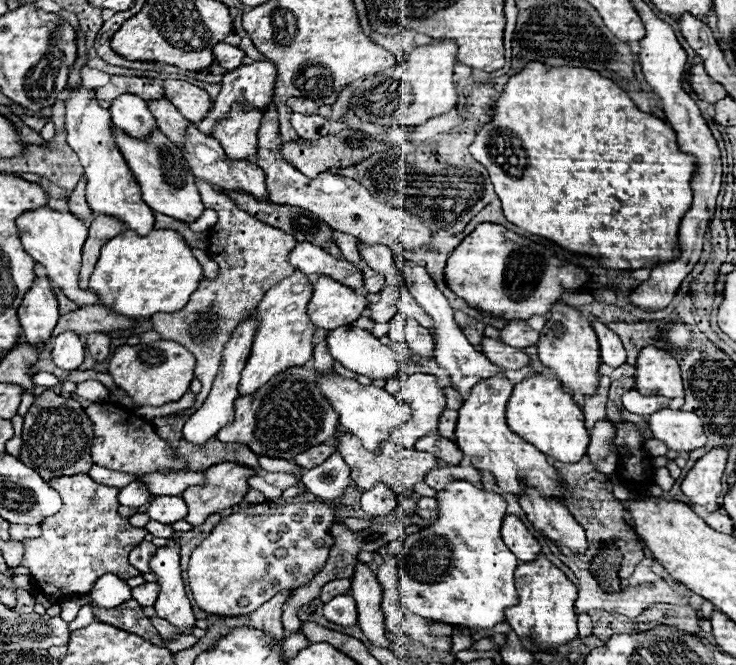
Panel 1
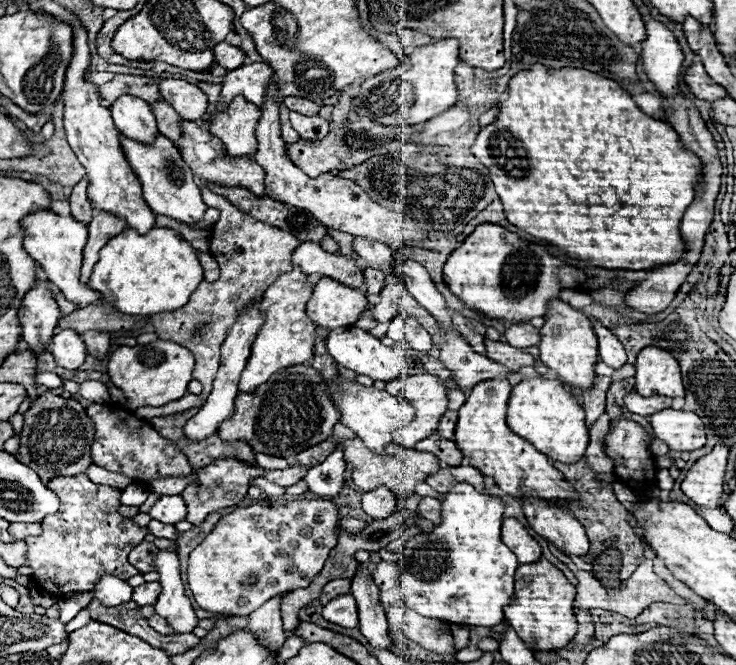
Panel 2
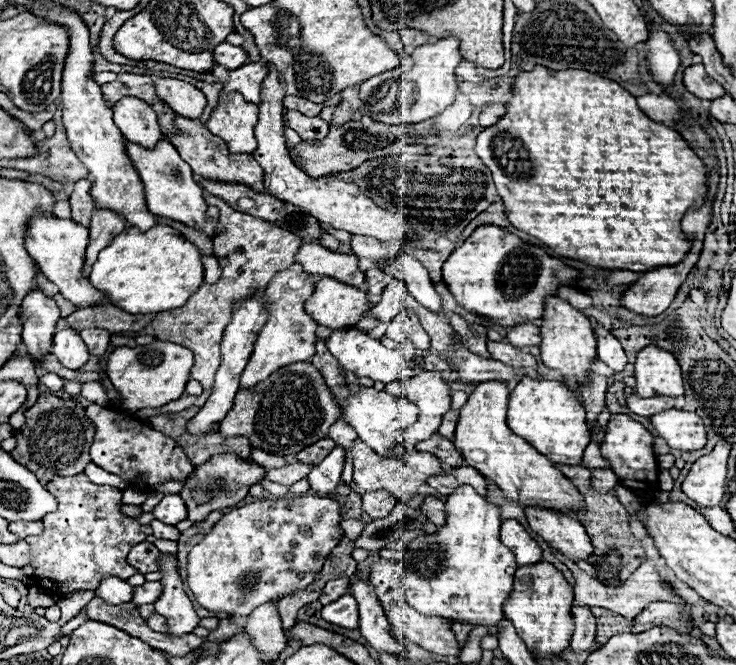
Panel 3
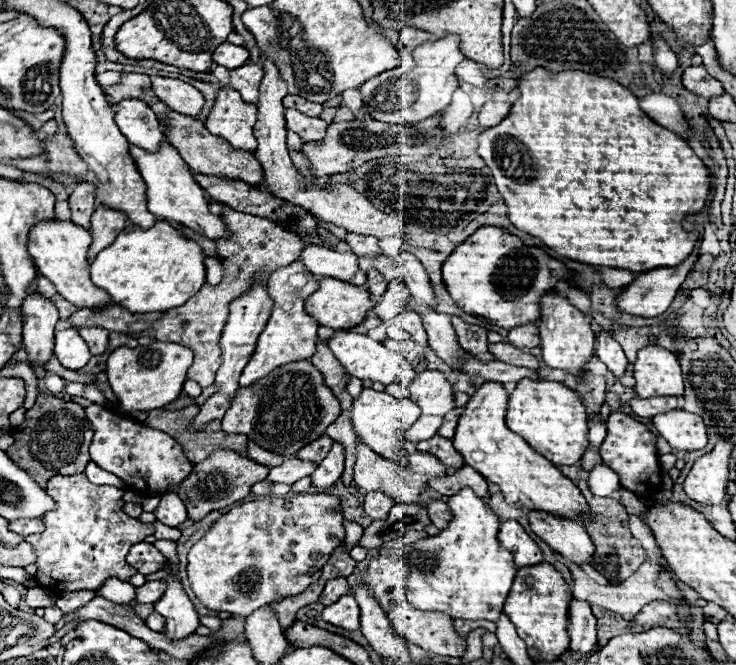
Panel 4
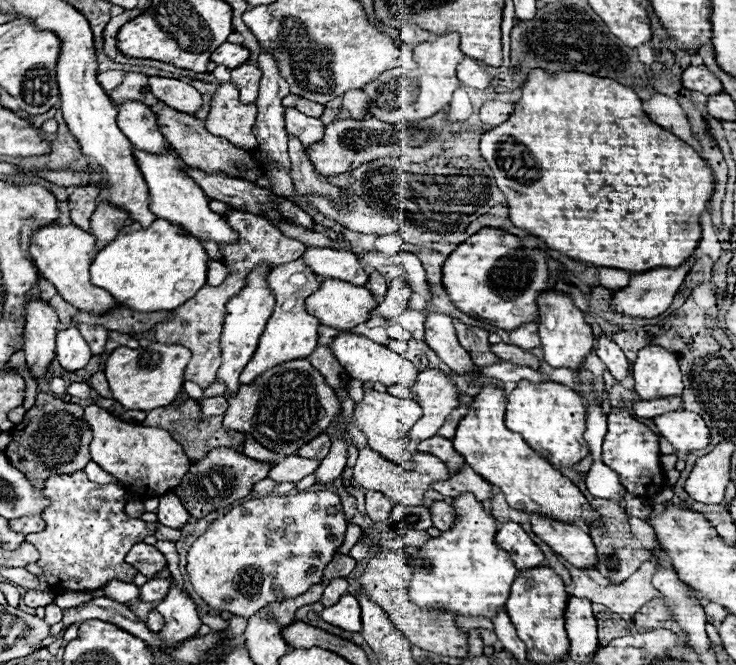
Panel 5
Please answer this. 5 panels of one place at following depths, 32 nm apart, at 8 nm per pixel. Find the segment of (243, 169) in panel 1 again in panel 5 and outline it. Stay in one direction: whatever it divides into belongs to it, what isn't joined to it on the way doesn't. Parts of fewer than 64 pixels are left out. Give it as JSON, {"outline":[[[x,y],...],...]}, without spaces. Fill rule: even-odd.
{"outline":[[[166,106],[158,112],[158,124],[160,124],[162,134],[166,136],[168,144],[178,152],[178,156],[186,162],[186,166],[208,172],[208,174],[222,172],[230,178],[244,178],[248,182],[256,182],[262,176],[262,172],[250,152],[236,150],[236,148],[232,148],[232,144],[228,144],[228,140],[212,136],[204,128],[204,122],[198,120],[196,116],[190,116],[190,114],[184,114],[184,112],[178,112],[178,110],[172,110]],[[240,166],[244,166],[244,170],[240,170]]]}

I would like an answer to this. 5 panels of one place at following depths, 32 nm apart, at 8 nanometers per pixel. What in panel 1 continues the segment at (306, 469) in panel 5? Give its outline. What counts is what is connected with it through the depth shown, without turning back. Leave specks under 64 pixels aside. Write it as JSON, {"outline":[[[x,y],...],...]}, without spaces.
{"outline":[[[278,472],[276,474],[264,474],[264,480],[272,486],[280,488],[280,490],[286,490],[286,488],[296,484],[296,478],[292,474],[278,474]]]}

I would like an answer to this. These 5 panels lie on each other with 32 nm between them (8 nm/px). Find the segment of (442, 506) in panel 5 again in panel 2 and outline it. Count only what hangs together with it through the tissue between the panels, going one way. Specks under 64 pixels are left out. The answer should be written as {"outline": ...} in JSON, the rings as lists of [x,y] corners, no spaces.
{"outline":[[[422,498],[420,500],[420,504],[418,504],[418,514],[422,516],[422,518],[428,518],[428,520],[432,520],[434,524],[438,524],[440,522],[440,500],[436,500],[436,498]]]}

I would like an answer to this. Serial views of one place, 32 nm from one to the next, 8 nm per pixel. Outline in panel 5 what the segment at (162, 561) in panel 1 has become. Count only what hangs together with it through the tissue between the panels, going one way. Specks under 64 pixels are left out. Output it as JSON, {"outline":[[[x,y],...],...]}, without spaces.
{"outline":[[[176,582],[170,584],[166,598],[156,604],[156,610],[166,620],[164,628],[160,630],[160,636],[164,636],[166,644],[176,644],[176,640],[188,640],[188,636],[196,636],[202,624],[194,602],[182,594]]]}

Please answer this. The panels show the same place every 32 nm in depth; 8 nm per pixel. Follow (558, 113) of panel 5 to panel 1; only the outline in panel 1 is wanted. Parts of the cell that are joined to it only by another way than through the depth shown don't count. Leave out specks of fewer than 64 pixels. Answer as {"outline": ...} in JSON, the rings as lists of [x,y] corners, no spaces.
{"outline":[[[530,62],[522,72],[518,72],[516,76],[512,76],[508,80],[508,84],[504,86],[500,98],[496,100],[496,104],[492,108],[492,120],[480,128],[480,132],[476,134],[476,140],[472,142],[472,146],[468,150],[474,160],[478,160],[482,166],[486,166],[490,180],[496,186],[494,190],[496,190],[498,198],[502,200],[502,210],[504,210],[506,220],[528,230],[530,234],[544,236],[574,254],[592,256],[594,260],[600,260],[600,264],[604,264],[606,268],[614,268],[614,270],[638,270],[638,268],[644,268],[644,264],[668,262],[678,254],[676,252],[678,224],[680,224],[684,212],[692,204],[690,180],[696,170],[694,156],[688,156],[678,150],[676,134],[670,128],[670,124],[666,124],[664,120],[660,120],[648,112],[638,110],[636,104],[628,98],[628,94],[620,86],[616,86],[612,80],[600,76],[594,70],[568,68],[568,66],[554,68],[554,66],[546,66],[542,62]]]}

